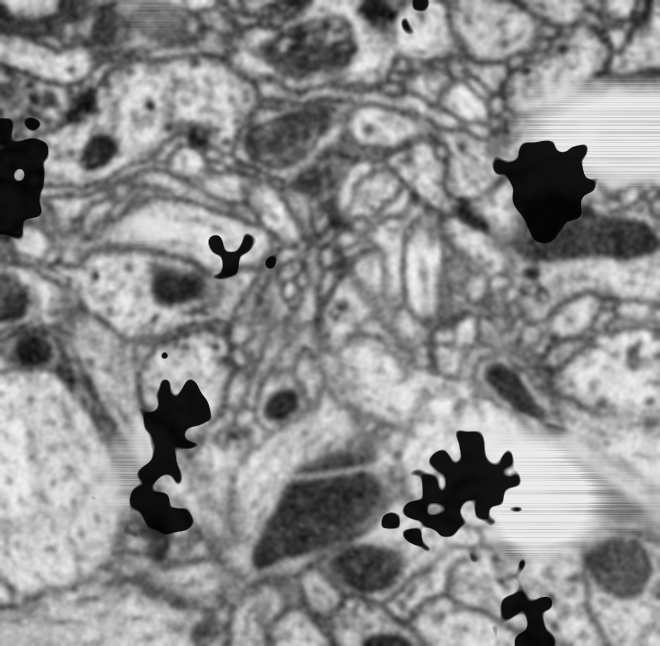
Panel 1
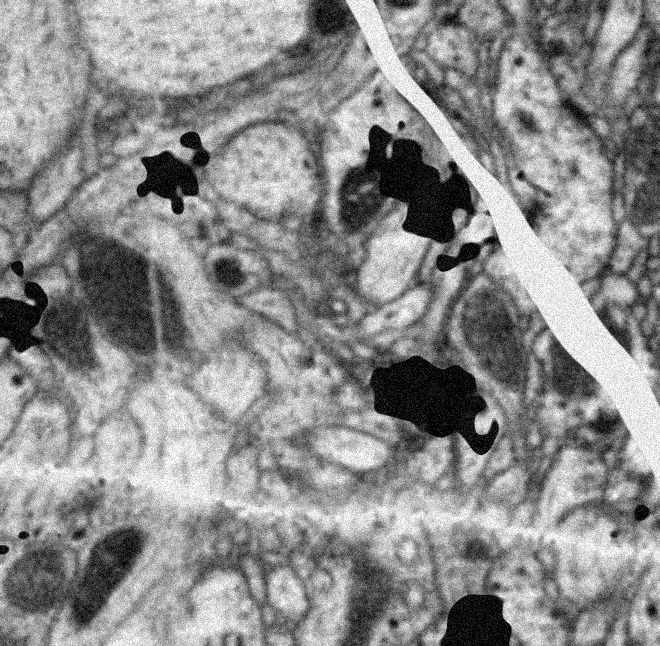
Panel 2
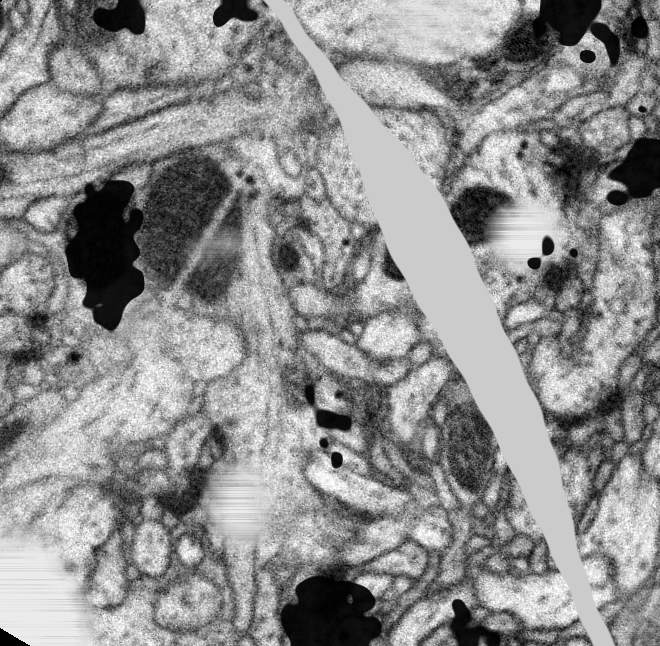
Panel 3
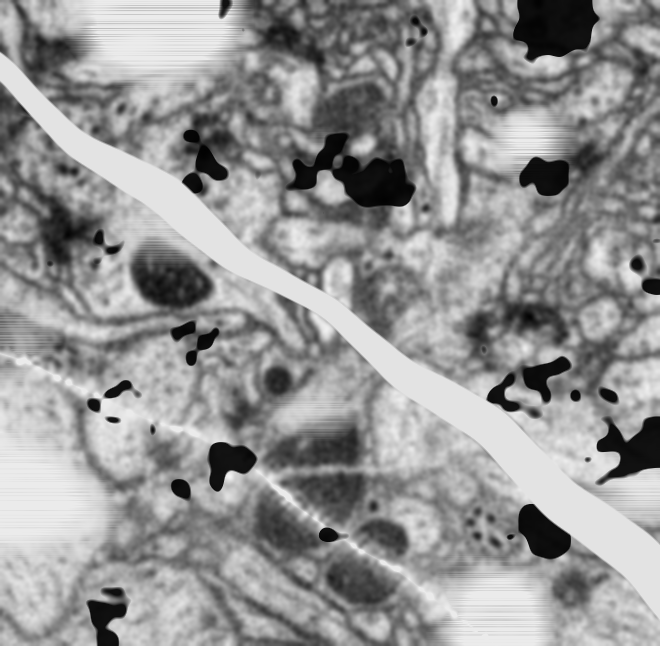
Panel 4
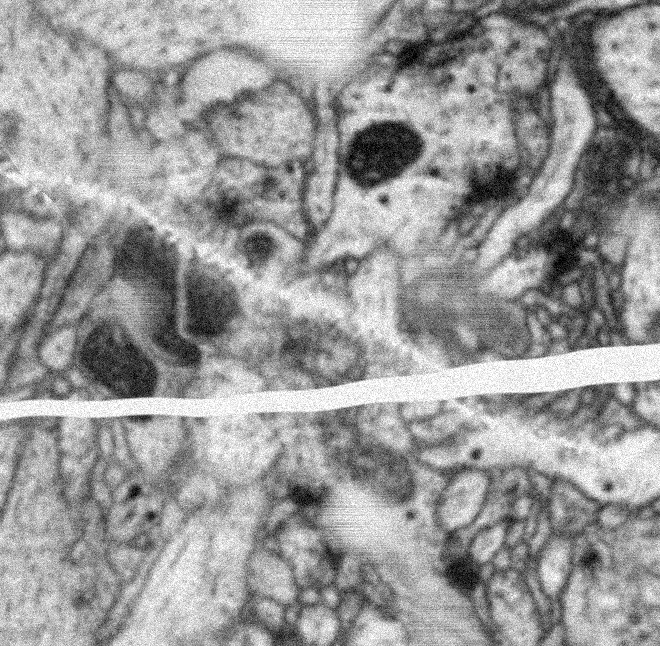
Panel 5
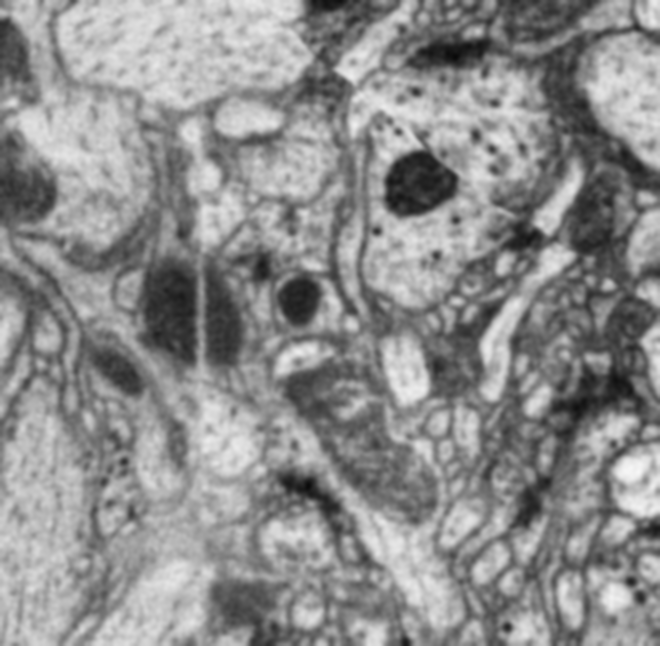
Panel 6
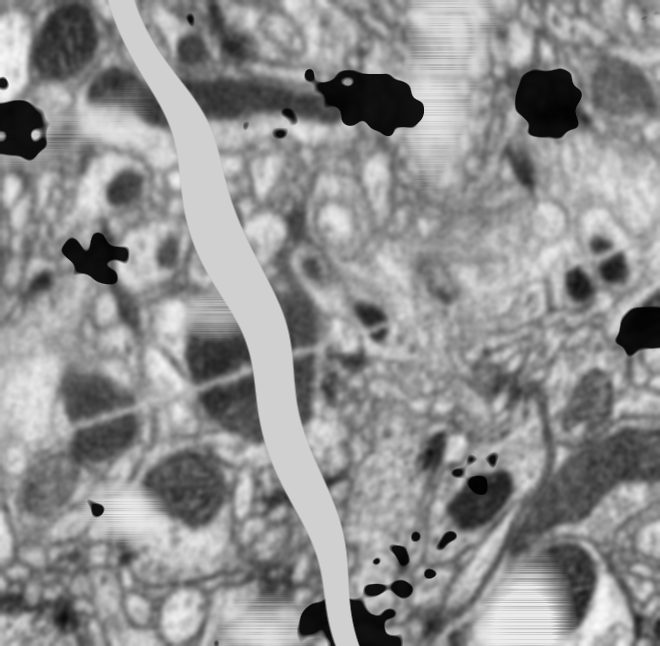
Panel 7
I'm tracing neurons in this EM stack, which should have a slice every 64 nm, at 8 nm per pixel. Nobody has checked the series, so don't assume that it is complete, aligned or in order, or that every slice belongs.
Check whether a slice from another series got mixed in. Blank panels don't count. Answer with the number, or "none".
7

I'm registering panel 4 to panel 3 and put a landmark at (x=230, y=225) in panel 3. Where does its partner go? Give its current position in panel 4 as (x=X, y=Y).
(x=284, y=456)

